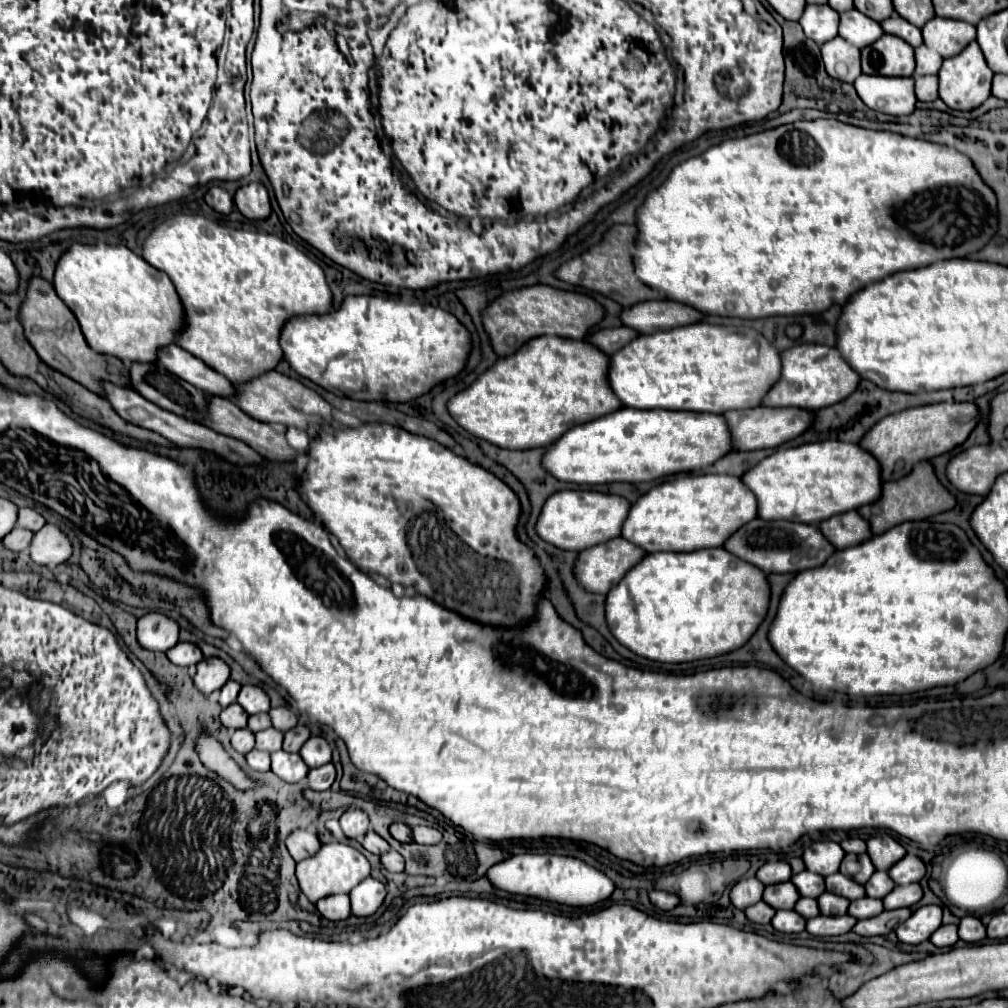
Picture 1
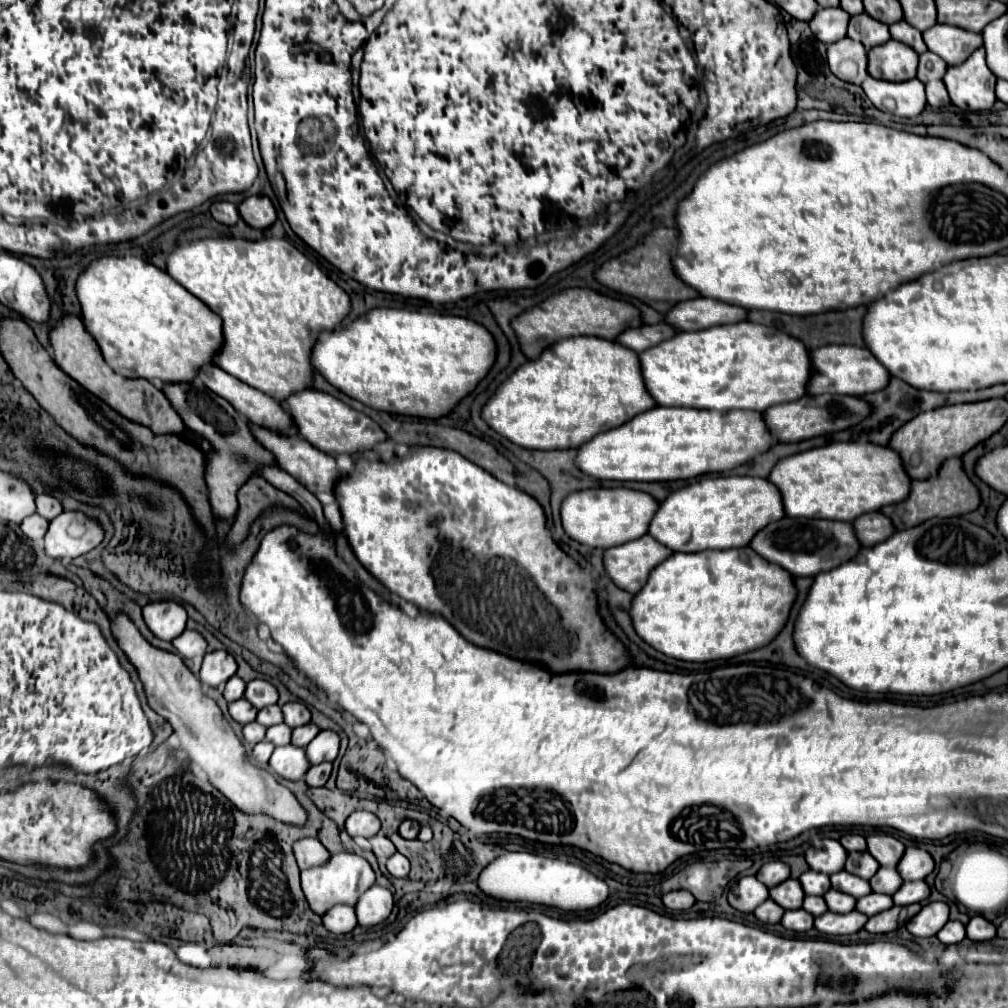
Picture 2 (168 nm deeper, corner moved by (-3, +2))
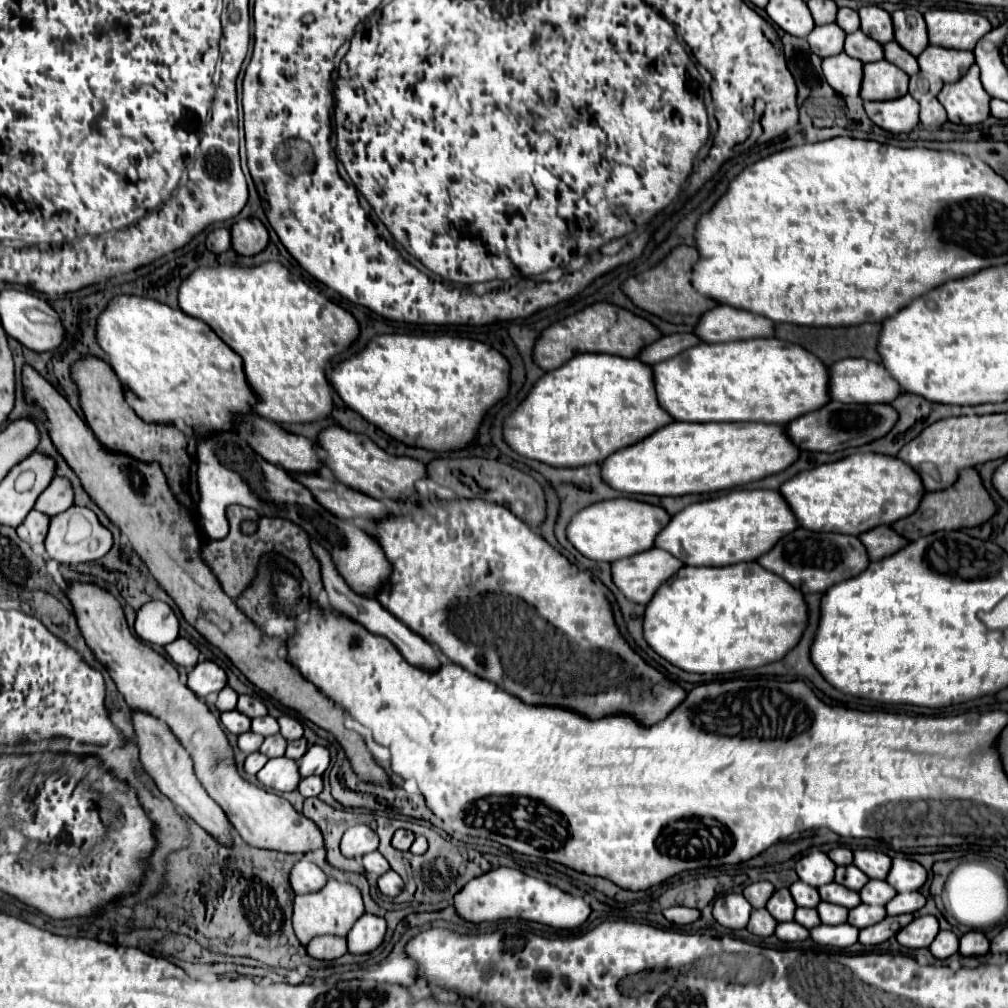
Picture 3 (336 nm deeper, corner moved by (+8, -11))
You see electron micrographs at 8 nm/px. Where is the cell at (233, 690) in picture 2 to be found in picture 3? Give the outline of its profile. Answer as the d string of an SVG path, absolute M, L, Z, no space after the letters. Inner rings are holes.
M225 687L219 691L219 699L217 699L217 709L219 711L231 711L237 705L237 693L231 687Z

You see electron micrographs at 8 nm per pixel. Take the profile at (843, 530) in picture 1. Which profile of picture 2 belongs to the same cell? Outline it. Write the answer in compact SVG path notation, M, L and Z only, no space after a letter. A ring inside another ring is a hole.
M882 512L862 514L860 518L856 518L852 522L852 526L854 526L856 536L864 548L874 546L882 540L888 540L896 532L892 520L888 520L888 516L884 516Z

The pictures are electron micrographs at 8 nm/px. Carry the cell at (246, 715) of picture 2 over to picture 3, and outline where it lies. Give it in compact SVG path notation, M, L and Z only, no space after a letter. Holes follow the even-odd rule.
M237 709L233 711L225 711L221 713L221 723L235 735L241 735L241 733L247 733L249 727L251 727L251 719L243 713L239 713Z

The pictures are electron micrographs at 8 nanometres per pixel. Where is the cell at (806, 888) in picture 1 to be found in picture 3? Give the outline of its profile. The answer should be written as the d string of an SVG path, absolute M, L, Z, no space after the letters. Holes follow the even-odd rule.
M803 881L793 883L793 885L789 887L789 891L791 891L797 907L817 907L819 901L821 901L817 889L811 887L811 885L807 885L807 883L803 883Z

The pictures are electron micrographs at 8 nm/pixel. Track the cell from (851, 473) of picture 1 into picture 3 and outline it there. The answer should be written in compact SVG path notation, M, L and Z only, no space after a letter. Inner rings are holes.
M853 453L841 461L801 471L785 481L779 491L799 527L845 535L861 535L877 525L891 525L907 517L917 509L925 493L919 475L909 465L903 465L897 457L875 453Z

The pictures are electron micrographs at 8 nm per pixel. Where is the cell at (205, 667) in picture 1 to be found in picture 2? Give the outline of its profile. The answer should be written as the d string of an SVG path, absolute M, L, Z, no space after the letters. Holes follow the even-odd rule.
M226 650L208 652L204 656L202 668L200 668L200 680L208 686L218 686L222 682L228 682L236 674L236 660Z

